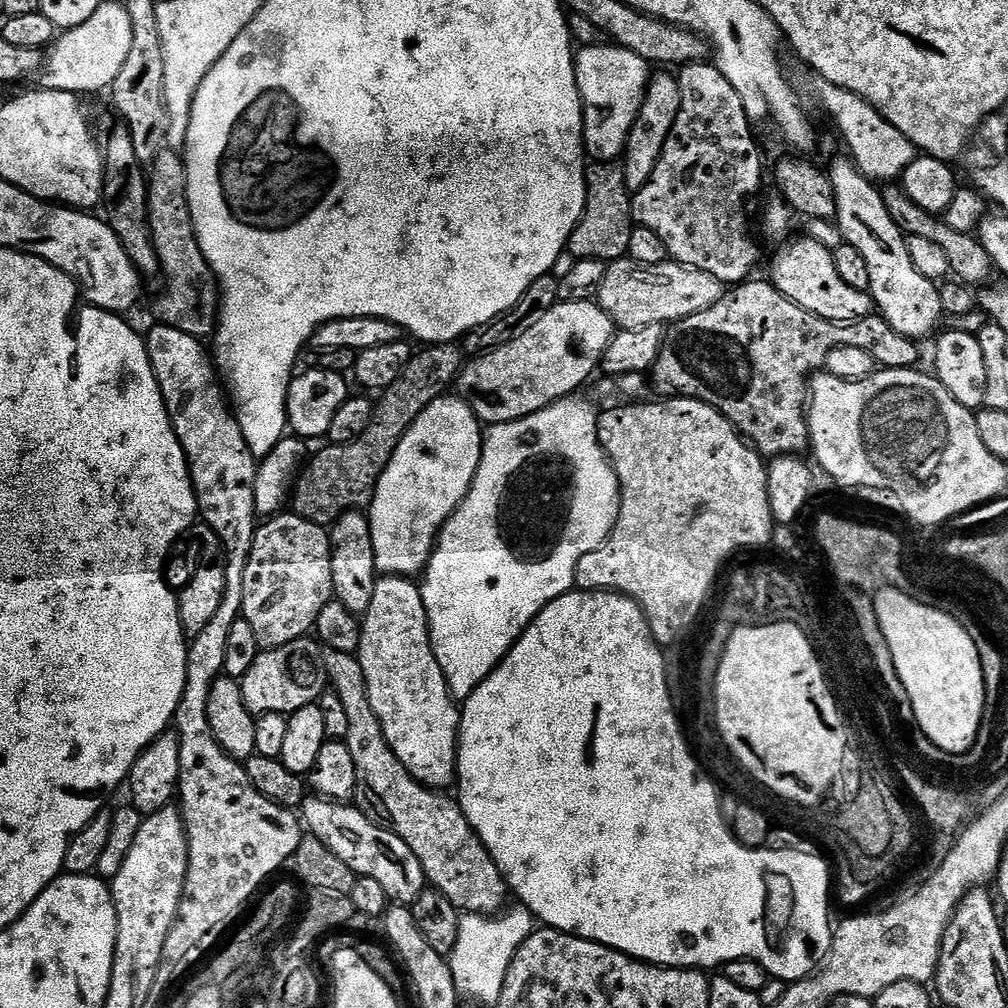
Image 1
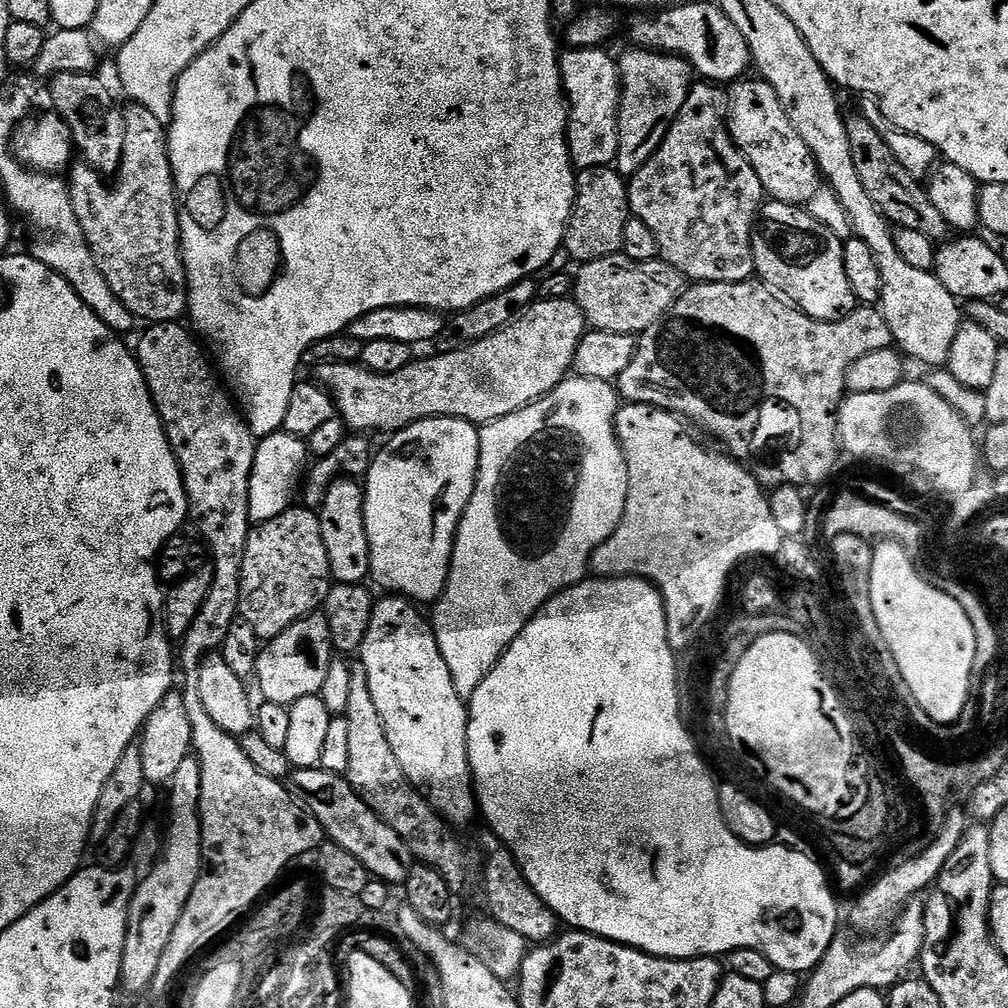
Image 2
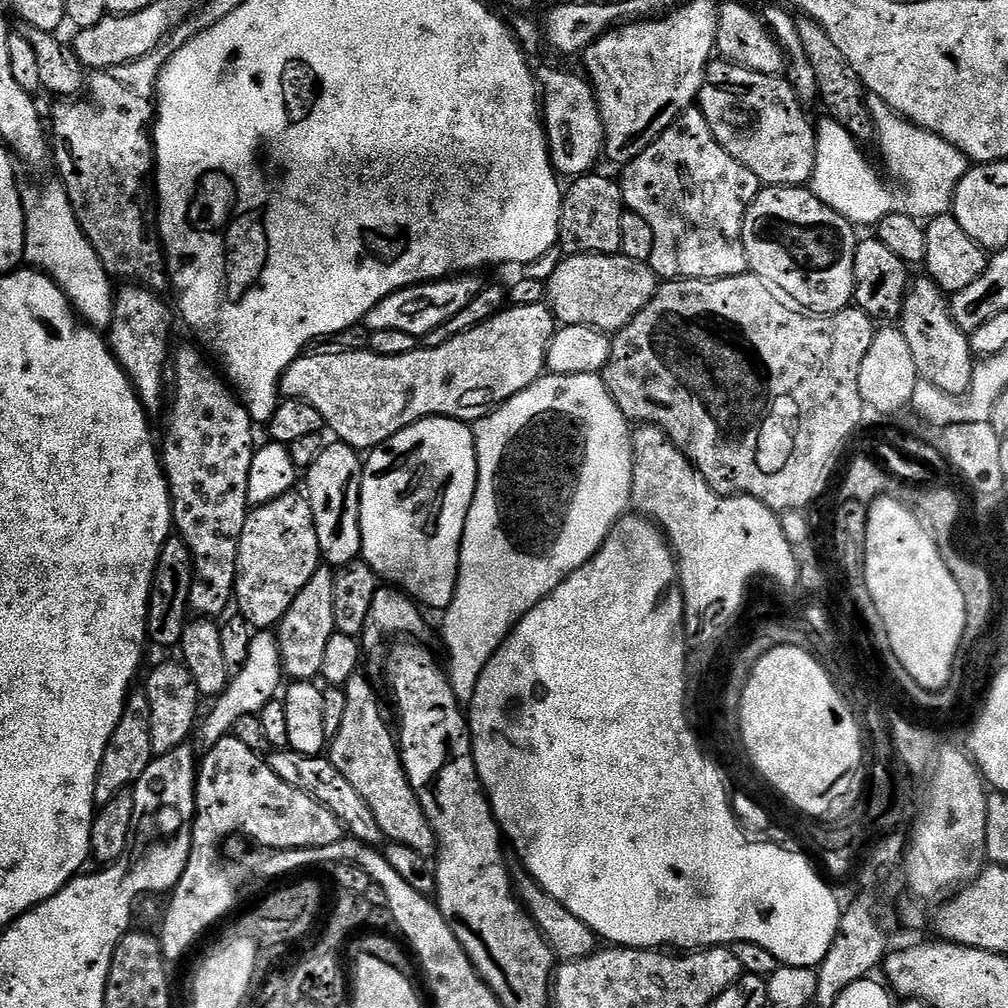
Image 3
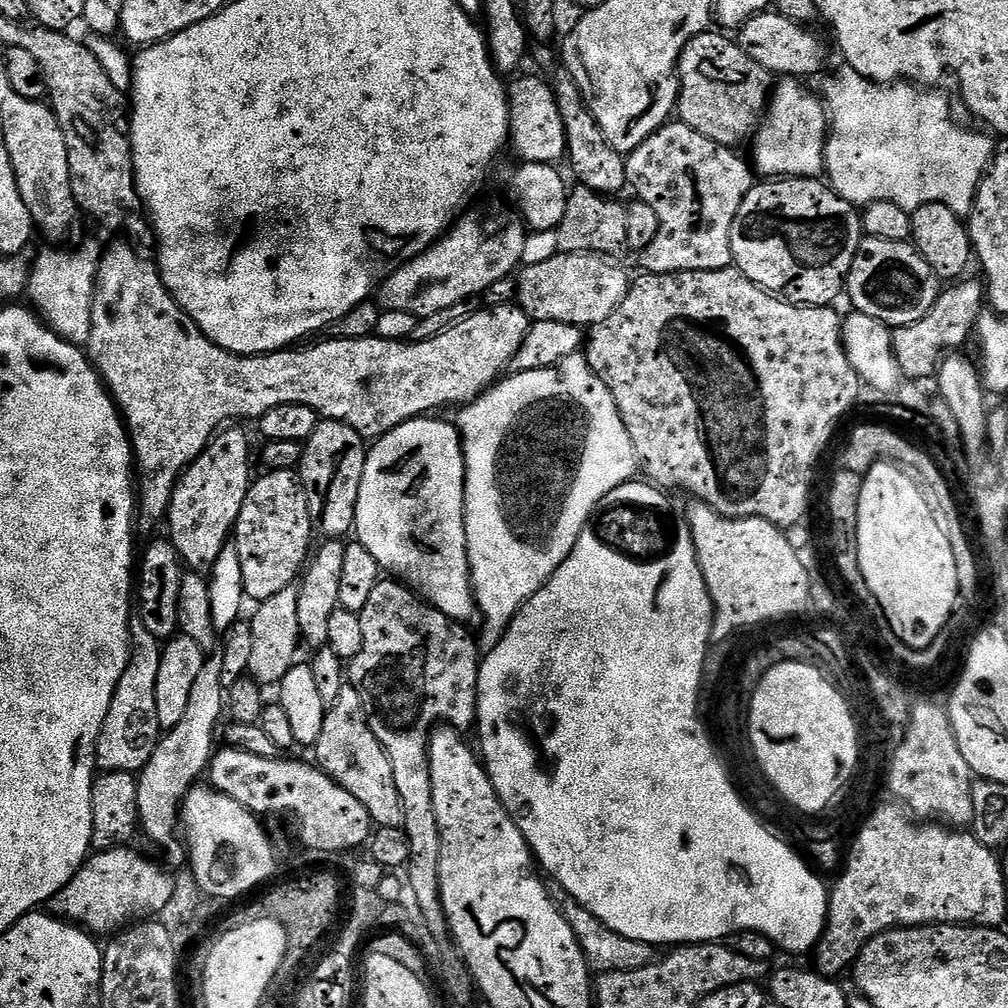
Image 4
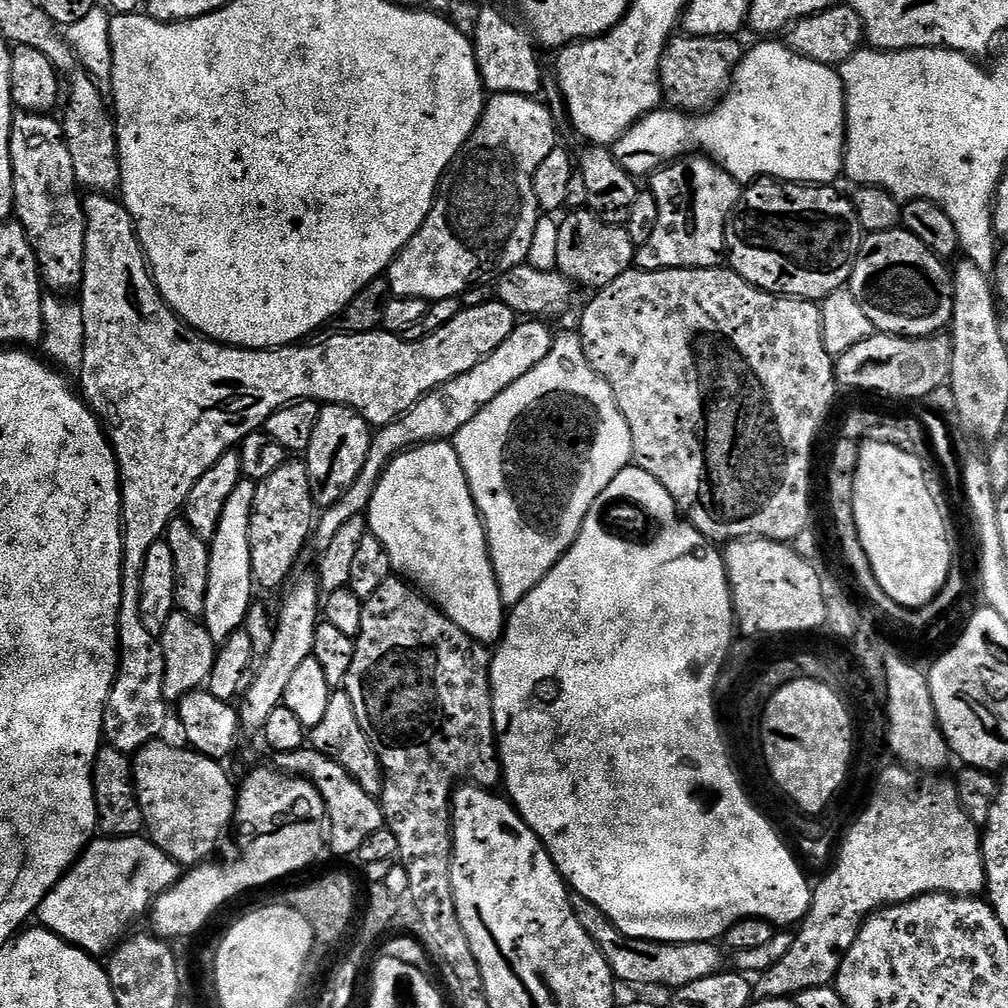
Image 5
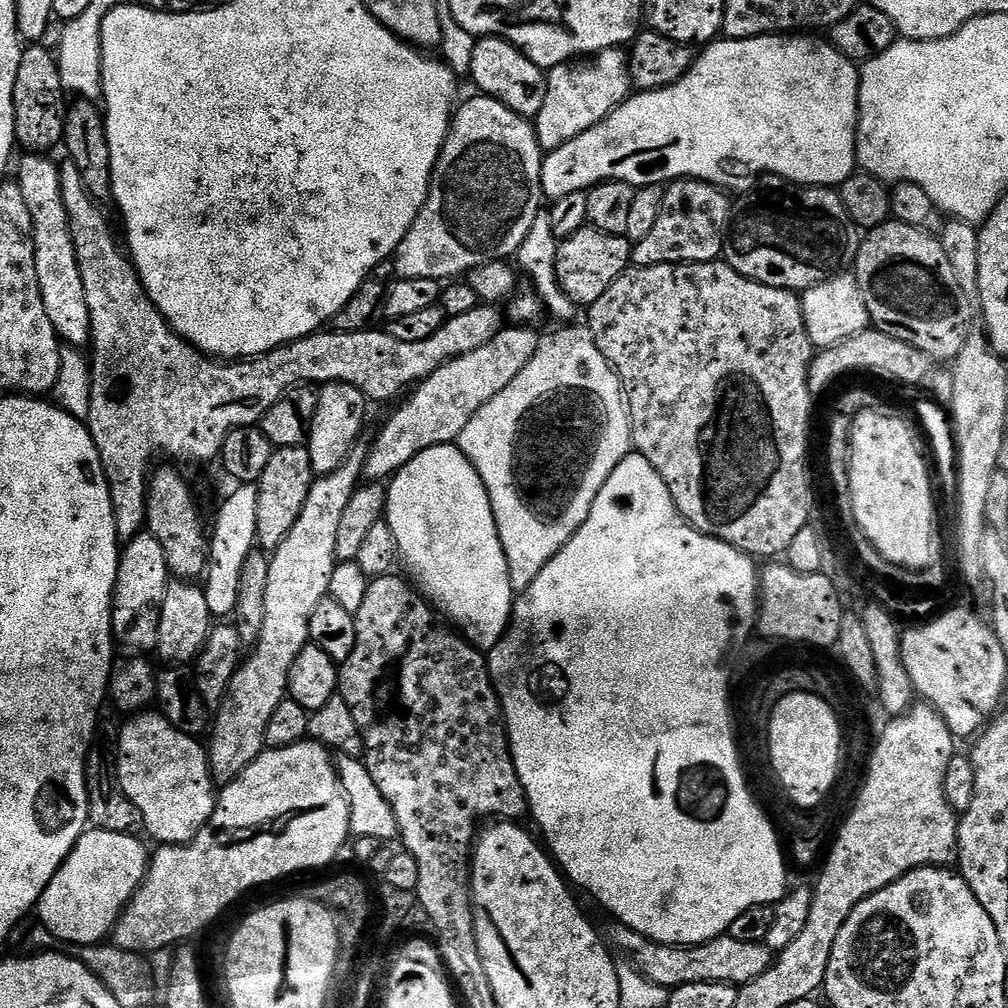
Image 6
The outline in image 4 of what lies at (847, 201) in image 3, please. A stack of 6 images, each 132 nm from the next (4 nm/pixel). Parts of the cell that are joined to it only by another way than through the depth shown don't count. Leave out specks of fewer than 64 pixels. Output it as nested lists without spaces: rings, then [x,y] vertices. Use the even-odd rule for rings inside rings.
[[[840,66],[833,80],[824,84],[822,99],[830,113],[830,139],[825,153],[825,173],[832,190],[844,201],[857,206],[876,200],[894,202],[902,210],[913,212],[918,206],[941,204],[950,206],[962,218],[972,215],[976,191],[994,155],[991,135],[967,132],[952,121],[952,108],[940,90],[929,90],[911,82],[878,84],[868,80],[858,70]]]

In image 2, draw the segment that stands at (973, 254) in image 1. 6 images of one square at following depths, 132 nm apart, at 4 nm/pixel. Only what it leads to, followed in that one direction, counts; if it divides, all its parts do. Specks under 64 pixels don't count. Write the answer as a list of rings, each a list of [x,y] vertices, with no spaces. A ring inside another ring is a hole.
[[[849,115],[844,121],[846,134],[850,138],[850,154],[853,155],[854,166],[857,167],[858,178],[865,187],[866,194],[874,201],[874,206],[885,216],[888,223],[906,230],[914,230],[926,234],[926,238],[940,242],[949,235],[950,229],[946,218],[938,211],[938,206],[930,202],[927,187],[890,150],[883,131],[875,128],[864,116]]]

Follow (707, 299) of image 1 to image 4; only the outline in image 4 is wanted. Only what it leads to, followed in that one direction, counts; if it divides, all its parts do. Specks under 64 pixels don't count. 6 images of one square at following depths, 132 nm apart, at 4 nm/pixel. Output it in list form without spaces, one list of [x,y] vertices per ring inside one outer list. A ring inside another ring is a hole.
[[[565,252],[546,262],[525,267],[519,273],[516,285],[518,307],[532,322],[549,320],[577,326],[602,322],[610,318],[614,310],[618,310],[630,287],[630,275],[616,262],[607,256],[598,256],[595,252]]]

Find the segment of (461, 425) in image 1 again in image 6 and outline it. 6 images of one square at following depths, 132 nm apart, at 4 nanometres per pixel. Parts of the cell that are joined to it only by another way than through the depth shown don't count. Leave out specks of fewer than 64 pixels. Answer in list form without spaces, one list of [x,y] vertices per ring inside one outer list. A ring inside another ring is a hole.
[[[455,443],[434,446],[430,450],[422,450],[422,454],[418,454],[410,462],[406,462],[406,466],[402,466],[402,470],[391,477],[386,491],[388,493],[386,519],[390,530],[394,534],[394,542],[398,542],[398,550],[400,551],[399,559],[402,561],[402,564],[408,567],[409,573],[407,572],[407,575],[414,581],[415,587],[418,589],[420,595],[432,605],[433,609],[435,609],[441,617],[449,616],[450,619],[456,620],[457,625],[455,624],[455,627],[459,629],[464,639],[467,640],[472,647],[479,648],[480,651],[485,654],[491,652],[494,645],[504,637],[504,632],[508,629],[508,622],[512,619],[514,589],[510,582],[506,554],[502,550],[502,542],[498,538],[498,526],[494,518],[492,503],[488,497],[486,486],[478,474],[478,470],[474,470],[474,466],[466,458],[464,451]]]

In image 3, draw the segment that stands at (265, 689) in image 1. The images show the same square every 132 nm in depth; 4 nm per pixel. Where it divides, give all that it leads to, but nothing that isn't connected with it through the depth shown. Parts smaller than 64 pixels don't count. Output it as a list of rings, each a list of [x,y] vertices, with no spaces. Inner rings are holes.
[[[321,566],[302,586],[298,598],[286,610],[278,625],[278,639],[280,641],[280,657],[284,667],[285,677],[289,681],[315,681],[322,670],[322,658],[326,654],[326,642],[337,632],[334,622],[334,578],[335,571],[331,567]]]

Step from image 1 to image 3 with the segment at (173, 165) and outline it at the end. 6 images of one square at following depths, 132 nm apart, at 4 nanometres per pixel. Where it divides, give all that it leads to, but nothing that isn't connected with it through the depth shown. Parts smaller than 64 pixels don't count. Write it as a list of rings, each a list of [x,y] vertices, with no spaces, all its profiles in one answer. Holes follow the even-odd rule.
[[[96,70],[87,77],[86,80],[86,97],[76,98],[71,102],[60,102],[56,109],[53,110],[53,120],[50,120],[50,140],[54,145],[54,160],[56,156],[56,164],[60,167],[59,179],[62,181],[64,188],[68,191],[70,202],[76,211],[76,217],[80,223],[80,228],[86,234],[88,241],[94,246],[94,250],[98,254],[98,258],[102,262],[102,266],[108,275],[113,278],[121,276],[124,282],[135,282],[137,285],[153,290],[167,289],[170,284],[170,277],[166,271],[166,257],[164,254],[164,245],[160,238],[160,229],[158,227],[158,216],[154,211],[153,201],[150,199],[150,181],[154,176],[154,104],[152,100],[142,98],[138,94],[134,94],[134,90],[126,90],[126,86],[122,86],[122,82],[118,82],[118,78],[114,78],[111,71]]]

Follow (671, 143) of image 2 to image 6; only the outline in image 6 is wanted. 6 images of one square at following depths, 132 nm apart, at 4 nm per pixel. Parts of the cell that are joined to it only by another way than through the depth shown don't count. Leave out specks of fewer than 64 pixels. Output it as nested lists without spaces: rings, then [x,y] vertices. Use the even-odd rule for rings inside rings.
[[[673,180],[664,188],[662,214],[646,238],[635,241],[632,264],[637,268],[655,264],[705,264],[721,259],[728,226],[734,211],[733,201],[705,180]]]

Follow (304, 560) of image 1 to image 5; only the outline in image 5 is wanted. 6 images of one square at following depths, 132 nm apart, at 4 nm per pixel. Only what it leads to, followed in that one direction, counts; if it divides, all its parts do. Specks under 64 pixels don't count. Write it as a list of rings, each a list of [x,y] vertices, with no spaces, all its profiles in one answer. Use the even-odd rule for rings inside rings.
[[[303,459],[285,460],[278,470],[274,470],[274,474],[270,474],[270,478],[256,485],[253,512],[249,518],[249,546],[252,578],[259,587],[261,584],[264,588],[283,589],[293,575],[292,567],[296,559],[303,554],[304,547],[310,544],[314,532],[314,505],[310,494],[308,464],[300,460]]]

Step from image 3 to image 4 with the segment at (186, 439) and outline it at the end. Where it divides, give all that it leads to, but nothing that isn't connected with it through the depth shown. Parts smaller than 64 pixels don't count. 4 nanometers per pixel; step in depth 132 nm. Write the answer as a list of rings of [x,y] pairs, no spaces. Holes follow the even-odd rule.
[[[228,426],[213,436],[207,450],[180,475],[180,481],[176,483],[176,489],[168,507],[166,525],[168,524],[169,533],[167,532],[167,535],[178,550],[181,560],[184,561],[185,569],[196,574],[211,573],[223,548],[233,539],[236,523],[242,510],[242,502],[246,502],[246,494],[252,487],[254,471],[252,472],[252,464],[248,461],[248,436],[240,428],[243,427]]]

